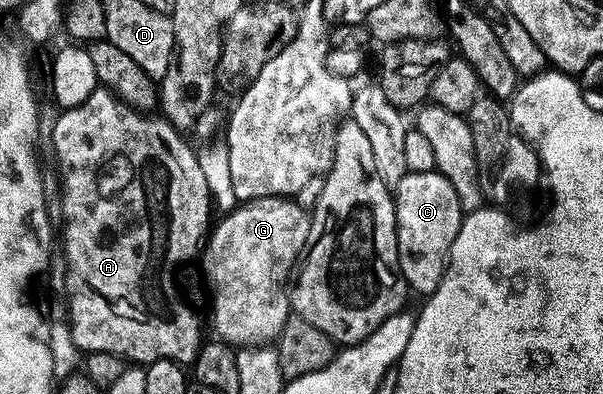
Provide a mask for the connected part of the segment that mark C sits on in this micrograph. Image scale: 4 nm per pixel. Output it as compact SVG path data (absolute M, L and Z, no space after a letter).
M435 169L409 173L398 187L398 233L400 236L400 271L408 282L409 291L431 292L438 288L442 268L448 265L448 247L454 240L456 231L464 221L465 211L456 200L454 188L448 185Z

